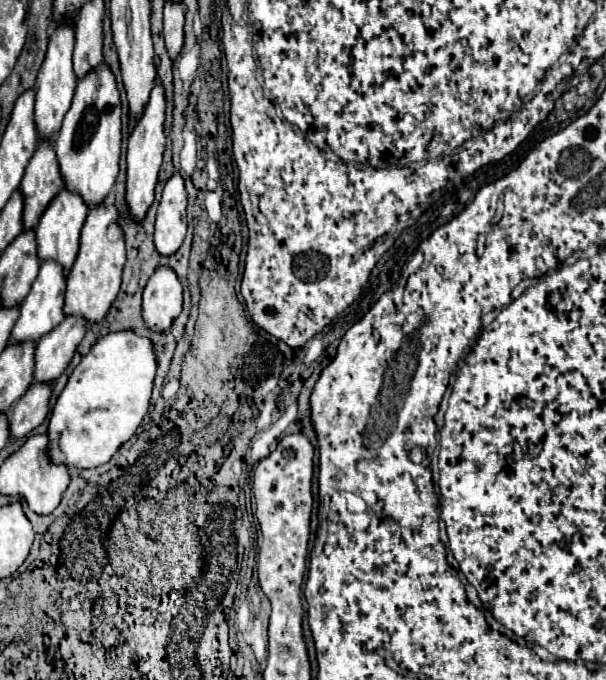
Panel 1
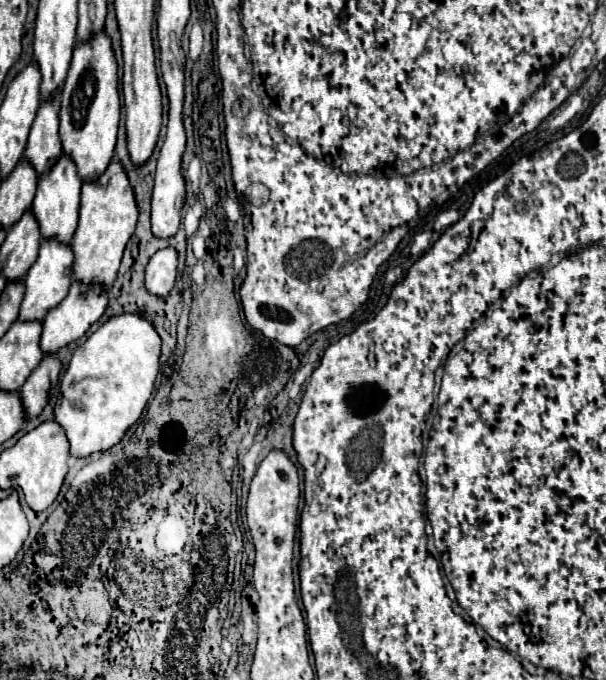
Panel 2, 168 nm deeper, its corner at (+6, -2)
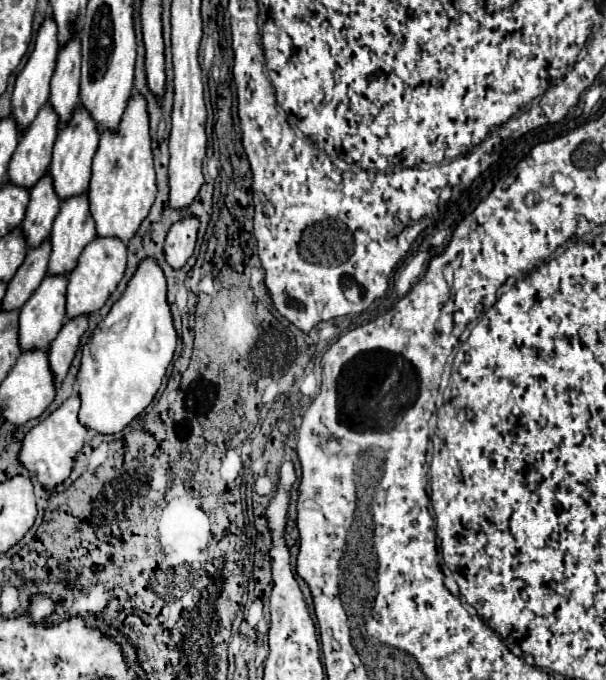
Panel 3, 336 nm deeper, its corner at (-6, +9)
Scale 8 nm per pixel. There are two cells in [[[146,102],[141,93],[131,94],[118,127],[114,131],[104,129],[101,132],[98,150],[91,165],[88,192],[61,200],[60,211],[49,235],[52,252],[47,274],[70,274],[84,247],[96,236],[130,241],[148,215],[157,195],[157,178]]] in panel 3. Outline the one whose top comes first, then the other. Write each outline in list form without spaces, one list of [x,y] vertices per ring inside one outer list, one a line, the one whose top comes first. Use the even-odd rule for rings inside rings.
[[[141,93],[131,94],[118,127],[114,131],[104,129],[101,132],[98,150],[91,165],[87,192],[97,236],[118,237],[121,241],[130,241],[156,199],[157,178],[146,102]]]
[[[87,192],[81,193],[80,196],[68,197],[68,200],[61,200],[60,211],[54,219],[52,231],[49,235],[52,252],[48,262],[47,274],[70,274],[72,269],[75,269],[84,247],[96,236],[96,224],[90,214]]]

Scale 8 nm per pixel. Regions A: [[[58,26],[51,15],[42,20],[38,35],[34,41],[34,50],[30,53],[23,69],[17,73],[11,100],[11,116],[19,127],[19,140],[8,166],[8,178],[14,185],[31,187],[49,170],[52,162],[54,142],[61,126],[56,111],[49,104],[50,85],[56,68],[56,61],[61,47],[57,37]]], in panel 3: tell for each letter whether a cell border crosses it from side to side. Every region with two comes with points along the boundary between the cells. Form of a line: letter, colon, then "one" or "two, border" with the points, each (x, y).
A: two, border (48, 102), (34, 118), (20, 133)

